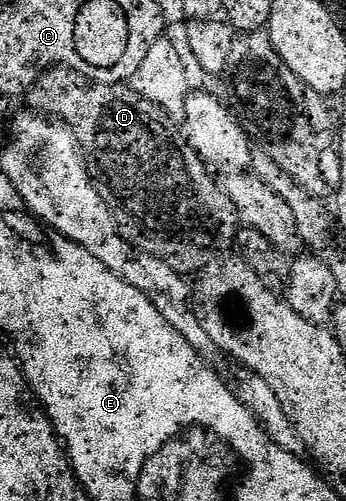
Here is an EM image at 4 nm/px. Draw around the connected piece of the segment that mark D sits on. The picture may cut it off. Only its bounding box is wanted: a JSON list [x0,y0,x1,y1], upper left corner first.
[25,67,241,275]

